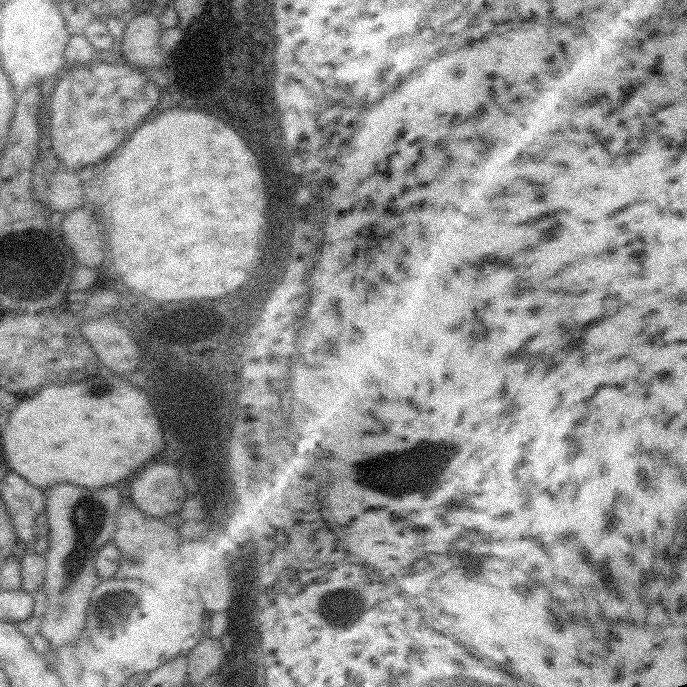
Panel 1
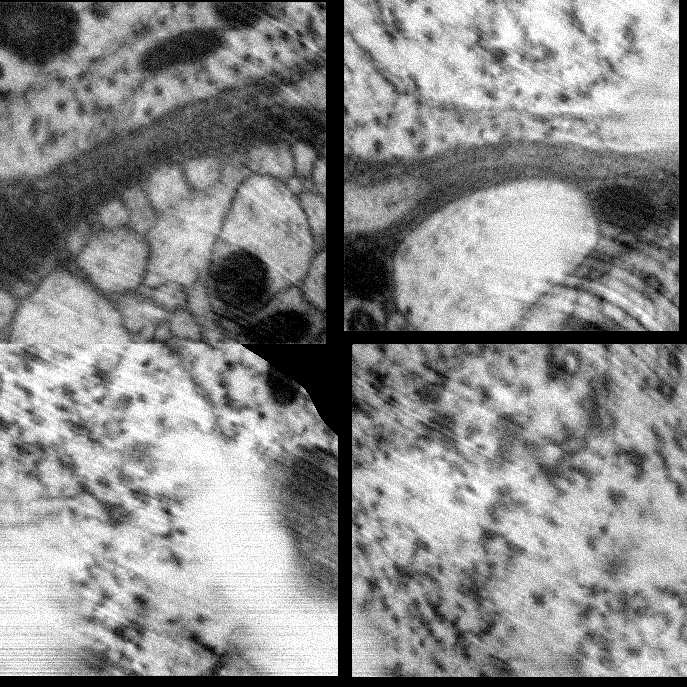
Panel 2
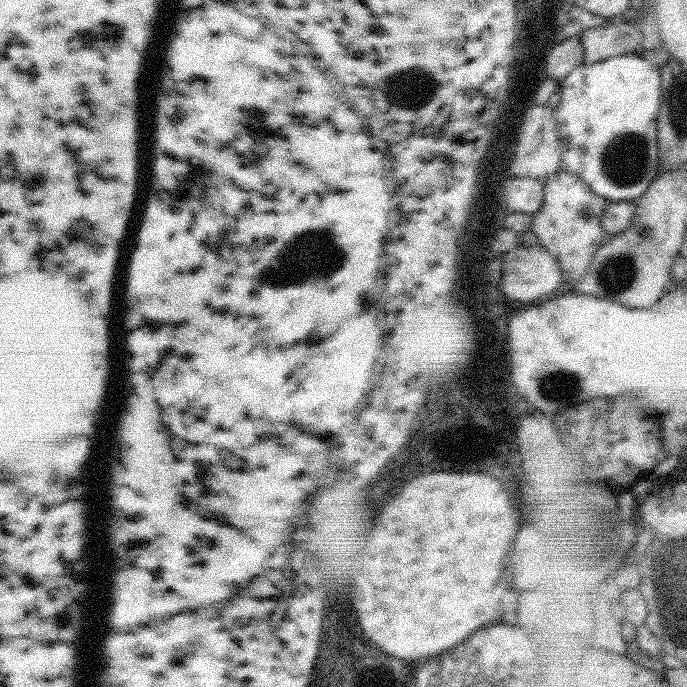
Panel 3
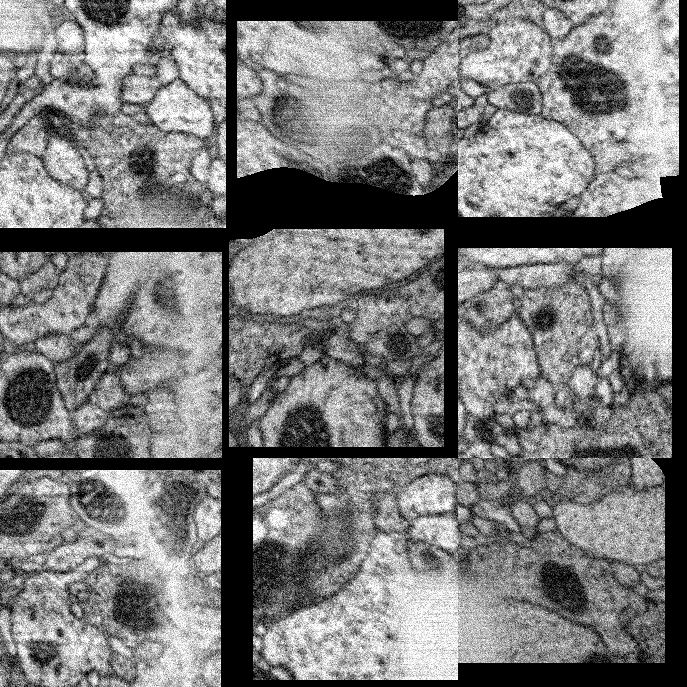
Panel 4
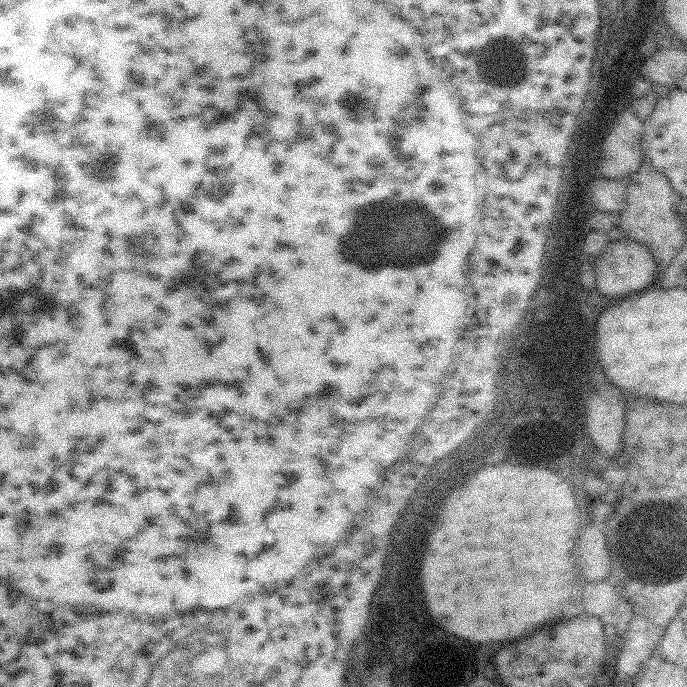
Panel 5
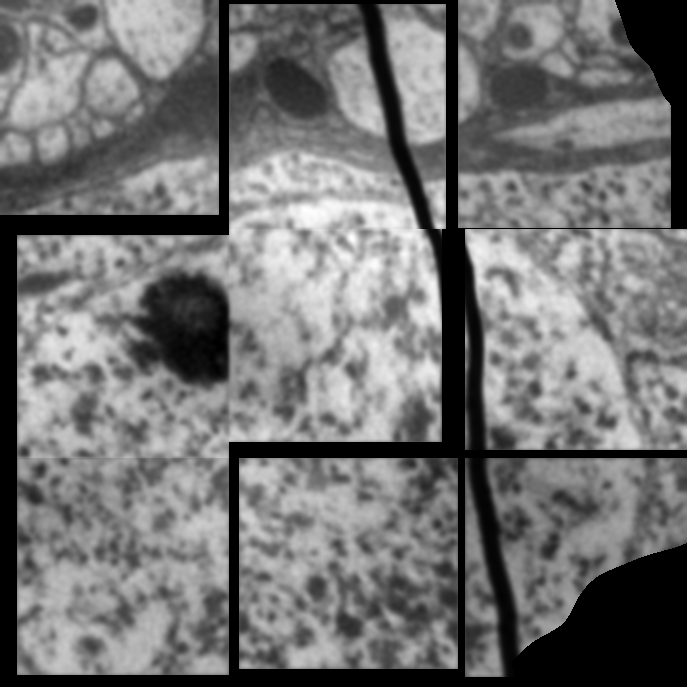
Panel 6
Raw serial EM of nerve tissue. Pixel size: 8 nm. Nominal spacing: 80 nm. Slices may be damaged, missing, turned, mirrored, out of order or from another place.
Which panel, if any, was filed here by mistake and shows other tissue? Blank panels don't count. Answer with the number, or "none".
4

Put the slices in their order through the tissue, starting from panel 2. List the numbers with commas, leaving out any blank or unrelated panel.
2, 6, 5, 1, 3

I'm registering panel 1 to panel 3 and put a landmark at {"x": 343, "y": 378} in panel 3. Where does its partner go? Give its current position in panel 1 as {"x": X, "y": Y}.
{"x": 314, "y": 390}

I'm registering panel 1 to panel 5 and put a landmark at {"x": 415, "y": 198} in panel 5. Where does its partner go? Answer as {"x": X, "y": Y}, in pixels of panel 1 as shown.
{"x": 393, "y": 501}

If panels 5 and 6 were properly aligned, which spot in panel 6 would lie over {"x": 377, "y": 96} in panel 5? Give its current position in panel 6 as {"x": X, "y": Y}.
{"x": 66, "y": 405}

